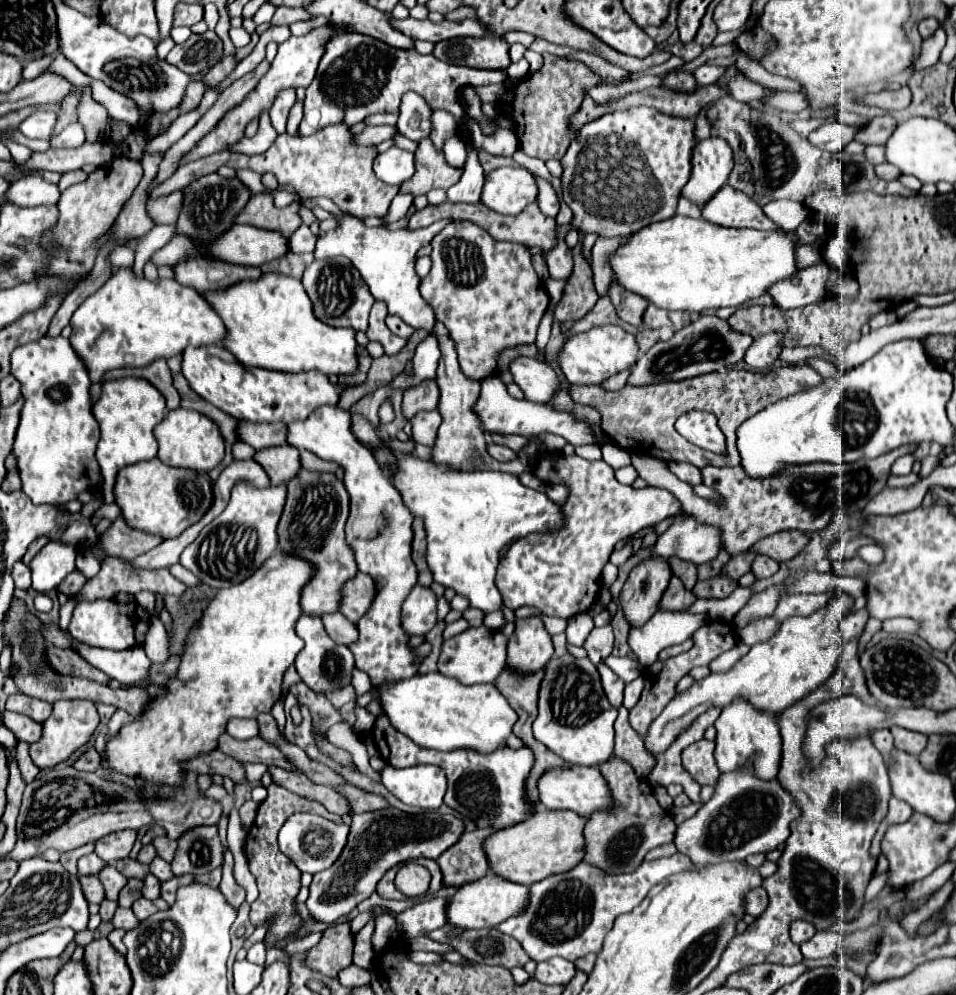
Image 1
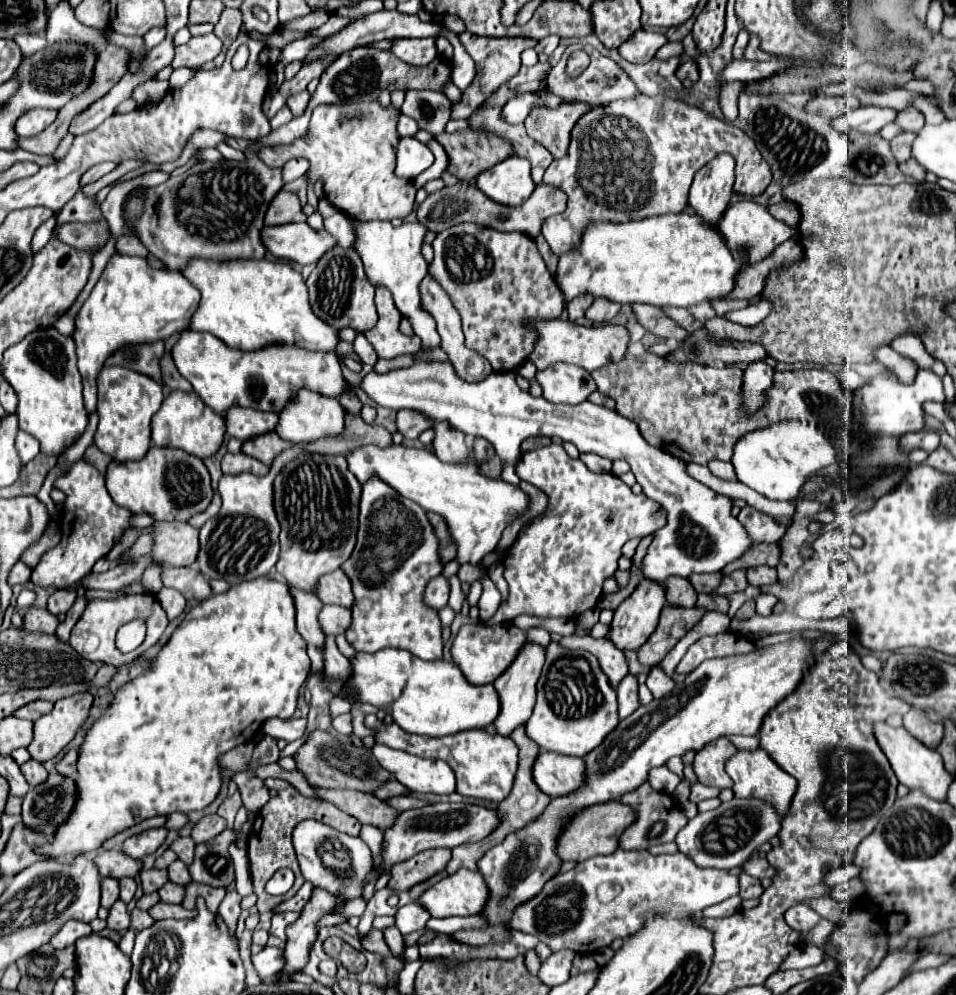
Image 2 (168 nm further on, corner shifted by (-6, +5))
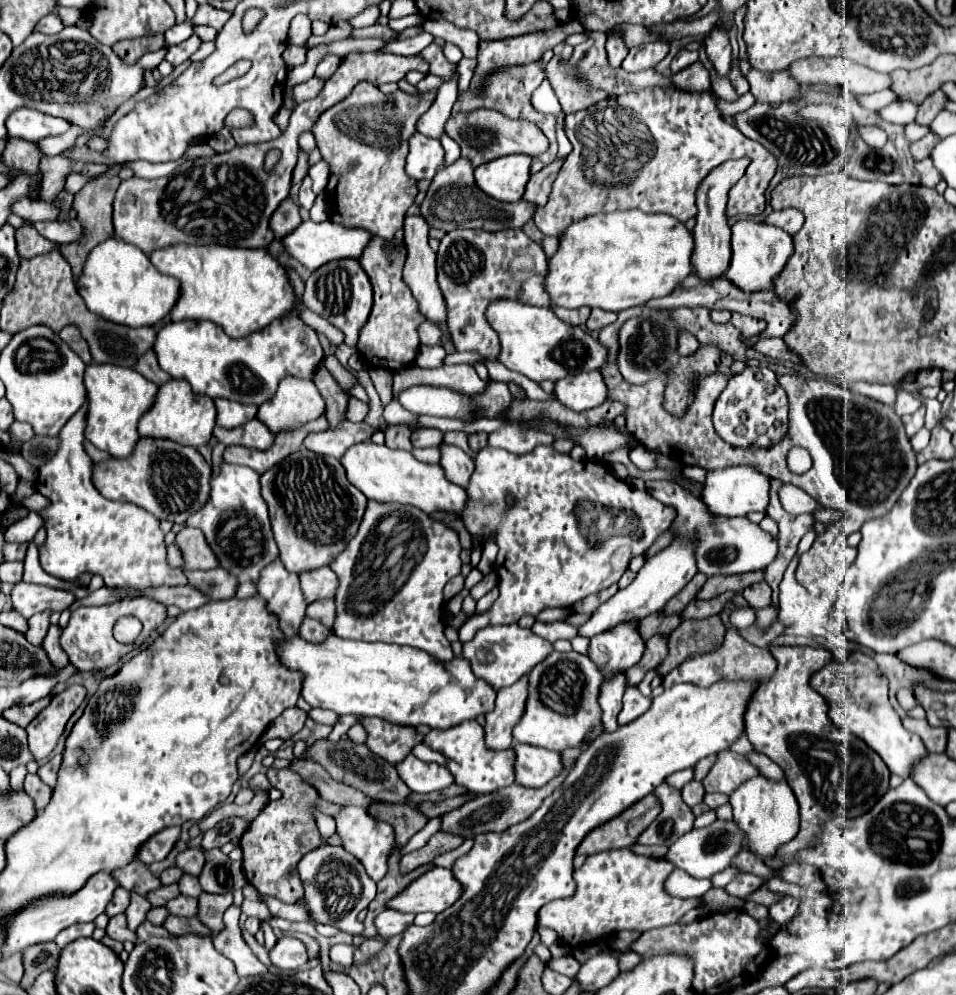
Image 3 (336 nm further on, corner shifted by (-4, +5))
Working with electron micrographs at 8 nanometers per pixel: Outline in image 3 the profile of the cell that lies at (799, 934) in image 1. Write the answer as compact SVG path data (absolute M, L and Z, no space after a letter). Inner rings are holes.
M782 896L776 904L768 906L770 918L776 920L780 926L788 926L788 922L796 916L798 910L798 900L794 896Z

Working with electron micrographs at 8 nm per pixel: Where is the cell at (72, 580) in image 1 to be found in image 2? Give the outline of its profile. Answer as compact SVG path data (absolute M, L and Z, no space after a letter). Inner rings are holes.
M62 588L62 590L56 590L50 598L48 598L48 610L56 616L60 614L66 614L70 610L70 606L74 604L76 600L76 590L72 588Z

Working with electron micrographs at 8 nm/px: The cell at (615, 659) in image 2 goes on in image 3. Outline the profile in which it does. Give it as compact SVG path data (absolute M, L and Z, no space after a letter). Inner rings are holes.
M616 674L616 678L610 678L604 682L604 688L600 690L600 708L602 708L602 728L604 732L612 732L618 728L616 716L622 710L622 694L626 688L626 676Z

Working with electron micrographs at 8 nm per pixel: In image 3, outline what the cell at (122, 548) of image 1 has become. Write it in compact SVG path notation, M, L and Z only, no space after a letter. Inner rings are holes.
M184 528L176 536L176 544L180 546L184 554L184 568L186 570L212 570L218 568L216 554L212 554L212 548L208 546L202 530L198 528Z

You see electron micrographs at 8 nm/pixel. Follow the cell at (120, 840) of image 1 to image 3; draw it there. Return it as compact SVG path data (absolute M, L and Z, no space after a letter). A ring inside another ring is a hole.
M172 826L168 830L162 830L160 834L154 834L138 852L138 860L144 862L146 866L150 866L152 862L160 862L164 860L170 850L174 848L174 844L178 842L180 838L180 828Z

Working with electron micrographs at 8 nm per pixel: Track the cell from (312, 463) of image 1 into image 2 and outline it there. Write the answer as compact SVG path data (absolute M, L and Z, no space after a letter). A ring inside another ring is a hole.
M346 414L346 428L336 438L324 438L304 446L304 452L318 452L318 454L350 454L356 448L366 444L374 444L380 448L392 446L392 434L376 424L366 424L360 416Z

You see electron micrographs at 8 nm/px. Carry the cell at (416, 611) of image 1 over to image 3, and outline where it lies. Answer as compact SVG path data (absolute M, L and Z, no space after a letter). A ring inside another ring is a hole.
M454 576L454 578L446 584L446 588L444 588L444 598L446 598L446 600L454 598L462 588L464 588L464 576Z

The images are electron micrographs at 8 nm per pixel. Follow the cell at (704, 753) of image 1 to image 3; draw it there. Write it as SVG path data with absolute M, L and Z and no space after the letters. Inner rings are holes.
M722 750L722 752L718 752L718 762L712 766L712 770L708 772L708 776L704 778L702 784L704 784L706 792L732 794L732 790L736 790L736 786L740 786L748 778L754 778L756 774L760 774L760 770L756 770L756 766L752 766L752 762L748 762L748 758L744 758L742 754L736 754L736 752Z

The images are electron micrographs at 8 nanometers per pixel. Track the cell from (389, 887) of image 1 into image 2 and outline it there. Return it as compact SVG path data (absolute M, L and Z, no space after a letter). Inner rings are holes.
M436 848L436 850L420 852L416 856L412 856L410 860L404 860L392 868L388 888L394 892L410 890L412 886L442 872L448 862L450 862L450 850L448 848Z

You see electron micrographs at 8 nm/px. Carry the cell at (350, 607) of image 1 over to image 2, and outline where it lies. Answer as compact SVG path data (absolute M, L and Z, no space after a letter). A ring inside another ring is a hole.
M336 570L332 574L322 576L316 586L316 596L324 604L338 604L344 608L352 608L352 604L354 604L352 586L350 586L350 580L346 578L344 570Z

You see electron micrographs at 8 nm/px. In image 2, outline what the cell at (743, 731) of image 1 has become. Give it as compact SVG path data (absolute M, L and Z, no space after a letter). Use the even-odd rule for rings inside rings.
M736 750L734 756L730 756L726 760L726 772L728 776L734 780L734 794L738 798L748 798L748 796L758 796L762 800L768 800L770 804L776 806L776 810L786 816L788 812L788 806L790 806L790 800L796 792L796 780L786 774L772 758L770 754L766 754L764 750Z

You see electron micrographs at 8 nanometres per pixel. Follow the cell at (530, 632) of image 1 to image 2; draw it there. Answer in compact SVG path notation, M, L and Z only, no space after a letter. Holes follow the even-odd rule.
M528 642L522 652L518 652L518 658L514 658L514 664L510 664L506 668L504 674L500 674L494 682L494 688L498 690L498 696L500 696L500 716L496 718L494 726L498 730L498 734L502 736L510 736L510 732L524 724L530 714L532 714L532 708L534 708L534 702L536 702L536 682L540 678L540 672L542 672L542 666L544 666L544 660L546 660L546 646L540 646L536 642Z

